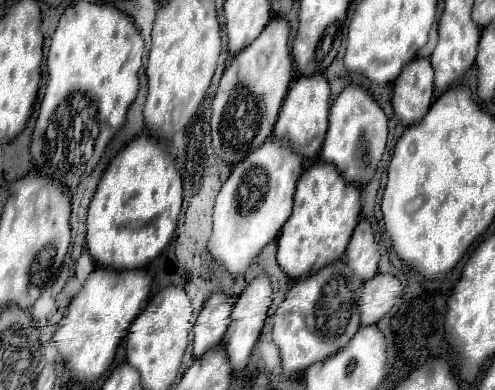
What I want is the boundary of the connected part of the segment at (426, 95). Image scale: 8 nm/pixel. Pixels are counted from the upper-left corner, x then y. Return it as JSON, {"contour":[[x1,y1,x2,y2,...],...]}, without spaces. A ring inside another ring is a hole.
{"contour":[[416,58,404,70,394,82,394,96,392,96,392,108,400,122,406,126,416,124,424,118,432,104,432,92,434,92,434,72,428,58]]}

